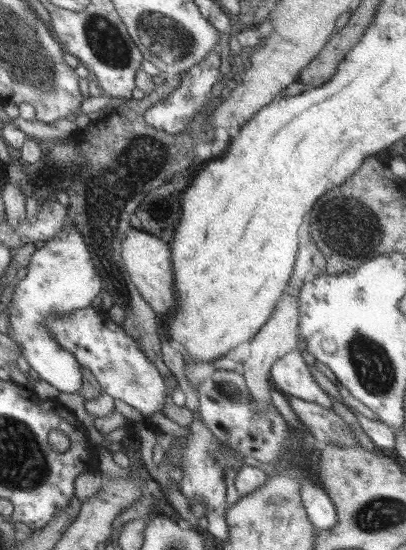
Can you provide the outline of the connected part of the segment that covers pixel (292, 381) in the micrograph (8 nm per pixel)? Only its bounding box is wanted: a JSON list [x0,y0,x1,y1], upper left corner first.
[270,346,333,408]

